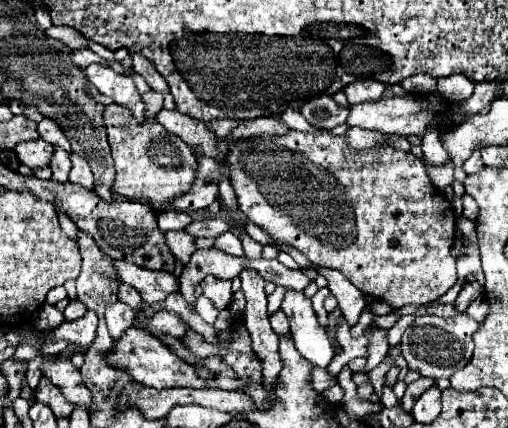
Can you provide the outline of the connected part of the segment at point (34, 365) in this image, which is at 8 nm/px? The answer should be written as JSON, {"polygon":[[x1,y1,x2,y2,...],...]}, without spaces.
{"polygon":[[33,357,31,361,29,361,29,369,27,369,27,385,31,387,31,391,33,391,33,397,35,397,35,389,37,389,37,385,39,385,39,379,41,379,41,363,43,361,47,361,49,357]]}

